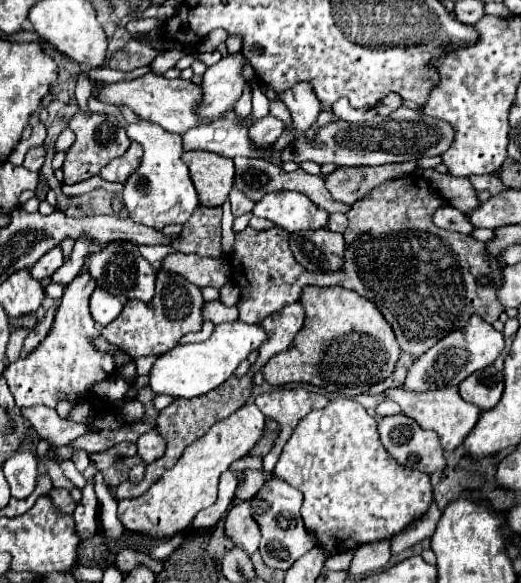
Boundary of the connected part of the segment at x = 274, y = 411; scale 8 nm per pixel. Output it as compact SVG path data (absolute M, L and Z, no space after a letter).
M303 387L273 389L269 393L257 395L255 405L263 411L265 417L271 417L281 425L279 437L271 451L273 467L279 461L279 453L281 453L283 445L287 443L287 437L293 433L293 429L301 421L301 417L305 417L305 413L309 413L313 409L323 409L327 403L329 403L327 397L323 397L321 393L307 391Z

